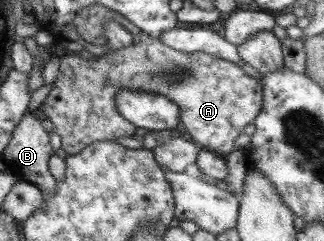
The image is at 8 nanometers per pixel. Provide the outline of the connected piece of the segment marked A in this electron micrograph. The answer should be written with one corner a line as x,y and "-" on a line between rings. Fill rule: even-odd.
129,26
132,41
125,48
89,60
84,55
60,58
57,79
43,102
46,120
53,125
54,133
61,139
61,150
74,155
87,145
103,140
115,141
134,136
136,128
127,123
115,109
115,96
120,89
154,93
165,96
179,108
179,121
189,138
199,147
213,153
228,154
233,141
243,134
245,126
252,124
262,108
262,87
256,79
250,78
235,64
220,60
205,52
186,54
165,46
158,38
151,38
134,26

